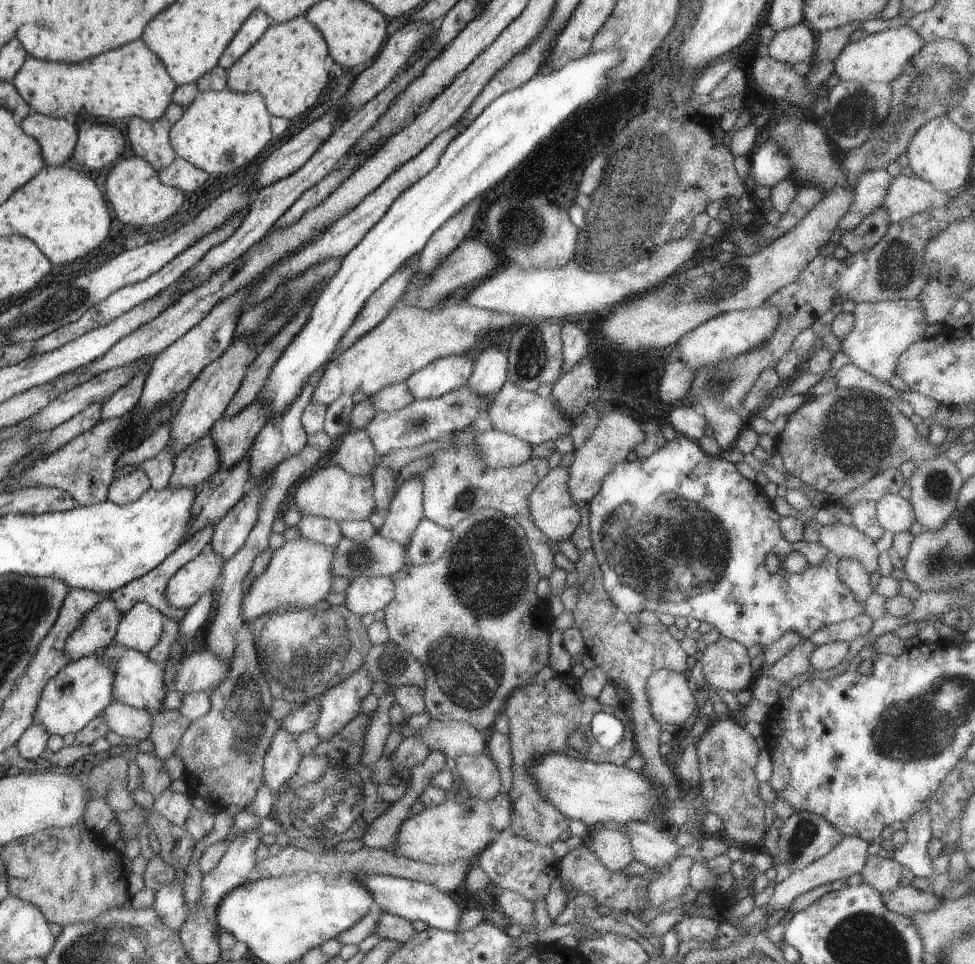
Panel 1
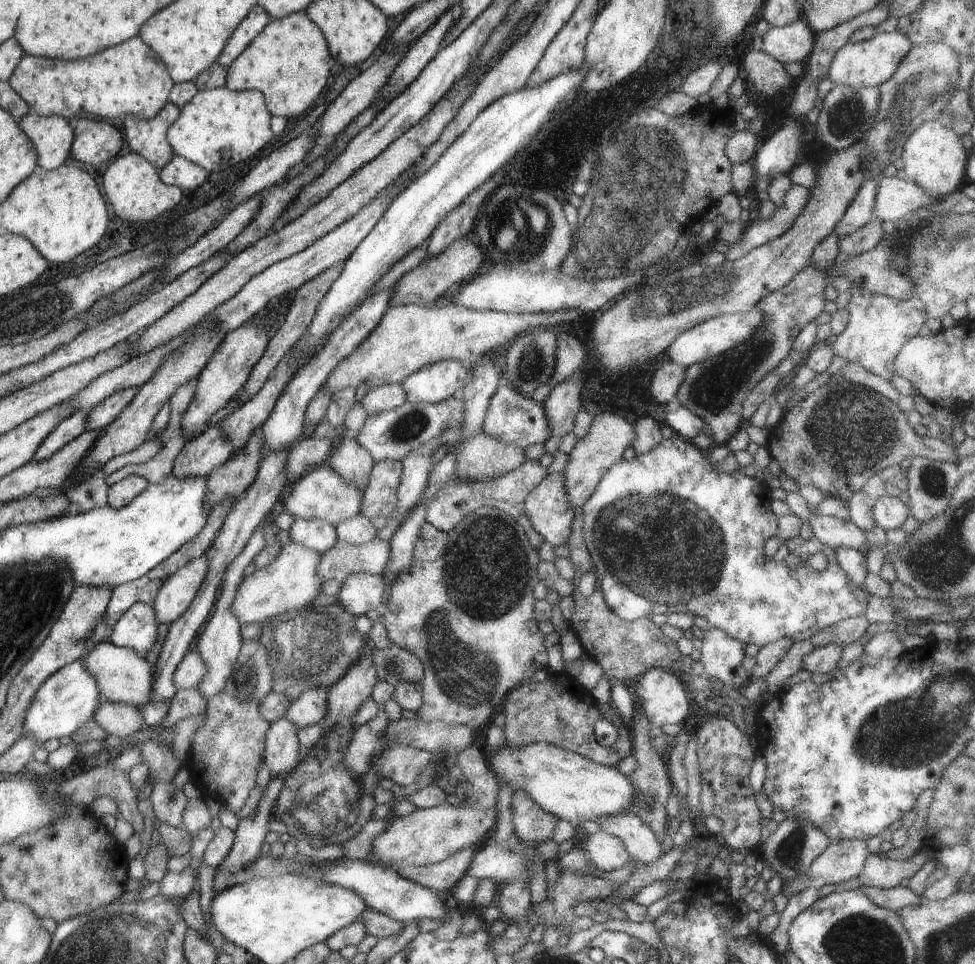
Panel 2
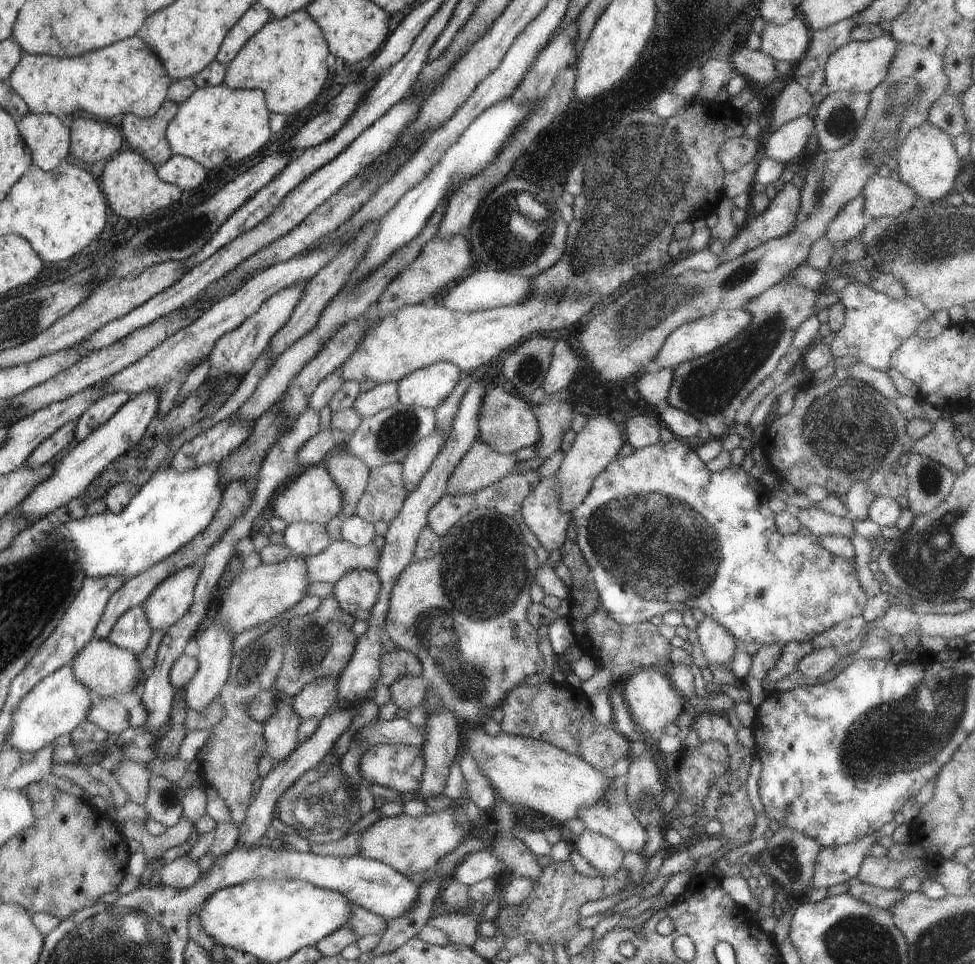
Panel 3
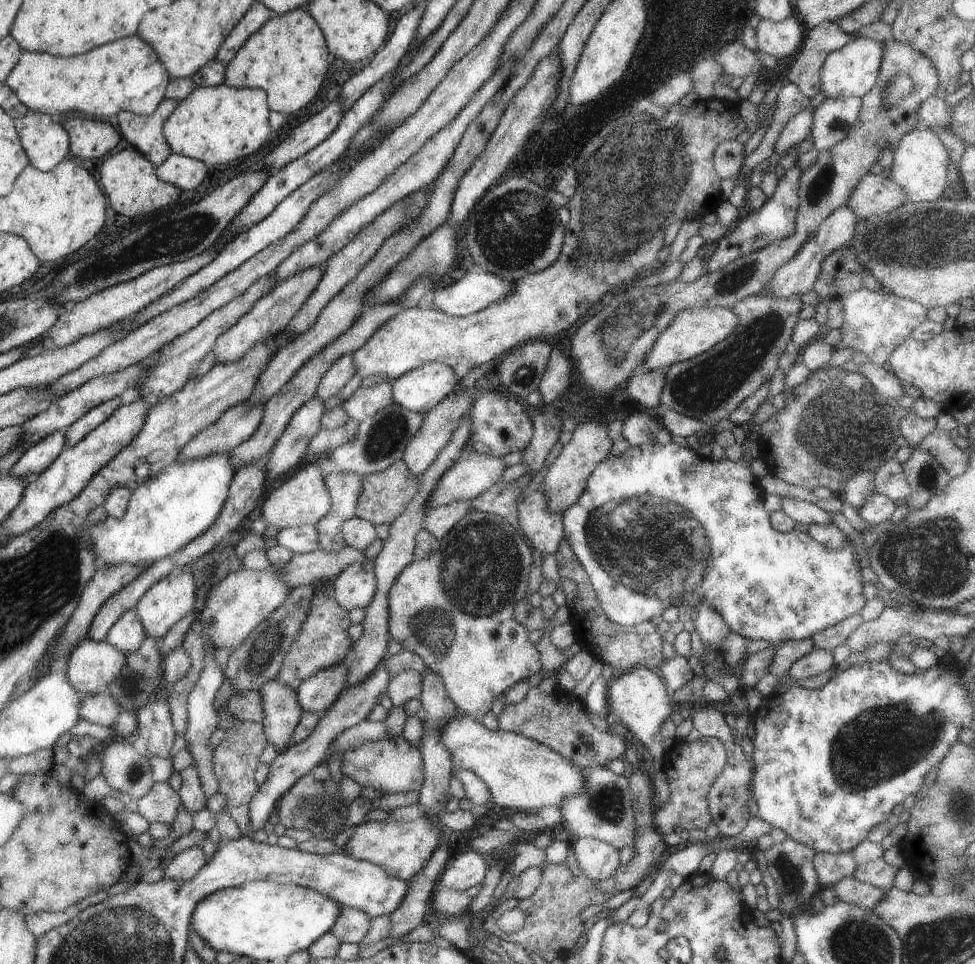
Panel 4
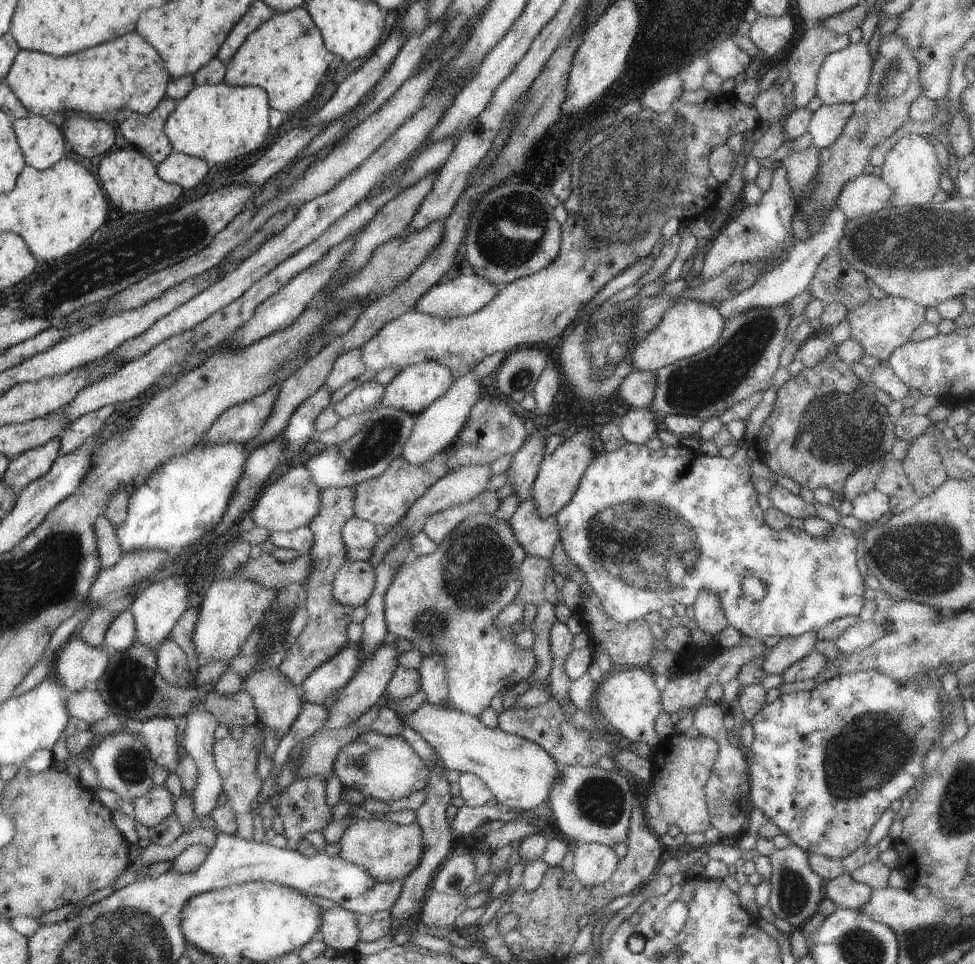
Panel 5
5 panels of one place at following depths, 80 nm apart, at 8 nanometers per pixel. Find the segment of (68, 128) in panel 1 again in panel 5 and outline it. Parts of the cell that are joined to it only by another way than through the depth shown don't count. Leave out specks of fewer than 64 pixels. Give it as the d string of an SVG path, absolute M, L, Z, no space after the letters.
M30 115L24 120L15 120L15 130L18 136L19 146L24 146L24 154L28 154L28 166L34 167L36 170L48 170L60 162L66 154L66 140L62 136L62 132L50 124L42 115Z

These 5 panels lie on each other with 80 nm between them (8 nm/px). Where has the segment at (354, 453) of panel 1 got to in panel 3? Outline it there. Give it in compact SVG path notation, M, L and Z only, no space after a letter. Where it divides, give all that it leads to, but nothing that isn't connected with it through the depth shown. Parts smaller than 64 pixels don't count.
M337 449L328 457L326 467L336 488L342 494L342 514L326 524L326 530L333 540L341 540L340 528L350 516L355 515L354 510L366 491L369 482L370 468L364 464L362 458L348 454L348 450Z

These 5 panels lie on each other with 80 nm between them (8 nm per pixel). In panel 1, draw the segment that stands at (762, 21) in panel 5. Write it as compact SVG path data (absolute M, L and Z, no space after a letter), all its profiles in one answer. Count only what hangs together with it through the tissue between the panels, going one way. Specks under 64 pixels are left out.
M802 22L774 34L768 44L769 57L792 66L798 63L811 64L816 46L817 34Z

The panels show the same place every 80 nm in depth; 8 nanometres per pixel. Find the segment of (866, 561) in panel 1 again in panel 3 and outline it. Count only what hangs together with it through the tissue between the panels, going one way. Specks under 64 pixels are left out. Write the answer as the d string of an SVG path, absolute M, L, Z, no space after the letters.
M816 506L813 508L794 508L790 507L792 513L800 520L800 525L820 538L820 536L840 536L851 538L855 533L853 522L845 517L839 517L826 511L818 509Z

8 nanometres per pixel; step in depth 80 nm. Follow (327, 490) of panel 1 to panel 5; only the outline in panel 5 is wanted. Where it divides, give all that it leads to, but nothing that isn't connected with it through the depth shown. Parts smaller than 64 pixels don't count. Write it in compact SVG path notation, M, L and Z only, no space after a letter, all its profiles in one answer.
M300 464L291 468L284 476L280 476L276 482L268 484L248 515L257 527L266 528L271 532L297 530L309 525L316 514L320 514L320 492L322 490L314 483L312 472L304 464Z

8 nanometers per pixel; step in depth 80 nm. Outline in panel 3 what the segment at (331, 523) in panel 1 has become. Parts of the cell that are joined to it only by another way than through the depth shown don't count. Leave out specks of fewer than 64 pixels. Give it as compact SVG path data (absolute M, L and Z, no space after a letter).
M317 523L290 524L282 536L284 536L284 545L291 554L300 554L300 556L320 554L329 548L333 541L326 526Z

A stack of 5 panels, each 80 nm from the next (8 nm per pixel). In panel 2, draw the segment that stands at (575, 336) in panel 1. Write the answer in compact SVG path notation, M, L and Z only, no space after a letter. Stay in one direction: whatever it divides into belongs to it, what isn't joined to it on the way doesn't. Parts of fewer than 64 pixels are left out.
M567 332L559 334L556 366L554 366L554 374L552 374L549 384L554 387L556 384L568 380L572 374L580 370L580 366L584 365L586 353L584 344L576 337Z

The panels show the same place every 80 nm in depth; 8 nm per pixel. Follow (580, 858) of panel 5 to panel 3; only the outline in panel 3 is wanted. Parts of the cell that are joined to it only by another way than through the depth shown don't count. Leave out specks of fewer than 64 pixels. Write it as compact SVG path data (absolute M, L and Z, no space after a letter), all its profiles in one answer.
M586 830L571 841L573 848L605 878L612 876L623 867L624 850L610 838Z

